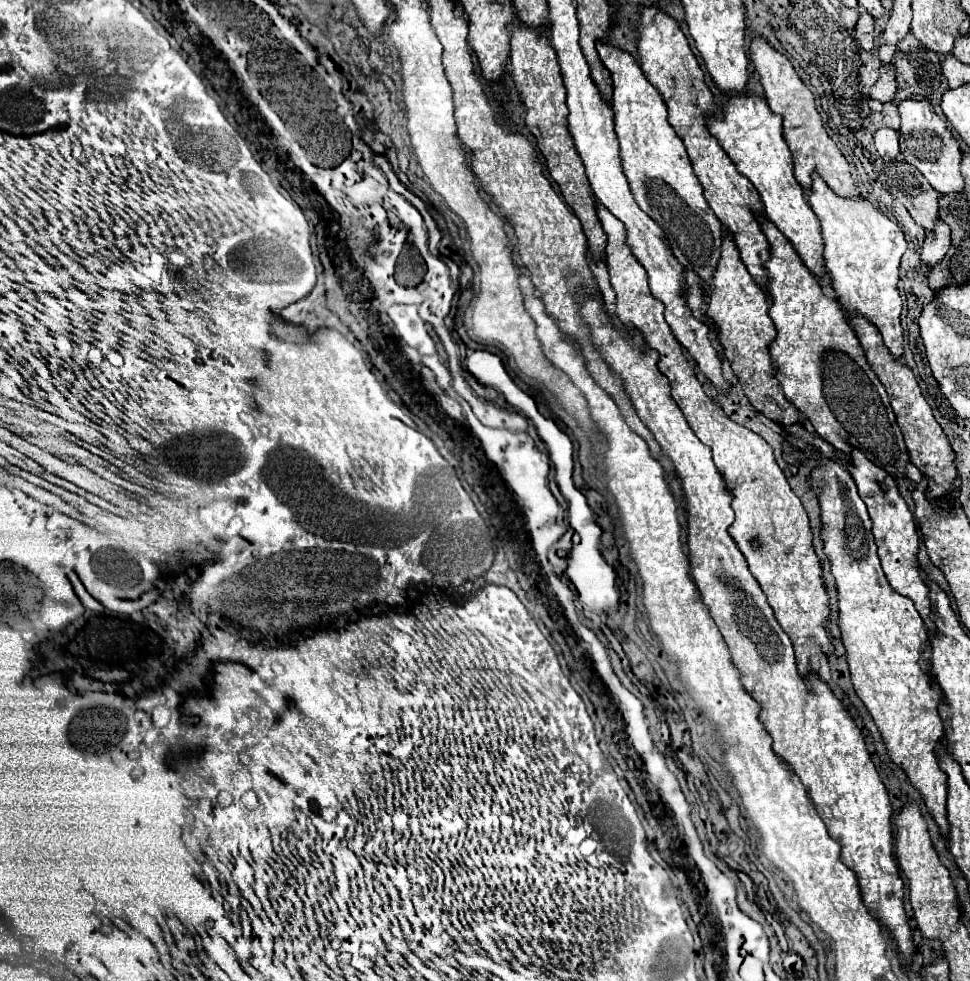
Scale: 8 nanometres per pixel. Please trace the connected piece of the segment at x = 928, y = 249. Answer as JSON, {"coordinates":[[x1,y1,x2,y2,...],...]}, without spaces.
{"coordinates":[[938,220,934,230,926,232,924,246,920,250,920,258,922,258,922,262,934,266,946,256,948,248,950,248,950,228,946,222]]}

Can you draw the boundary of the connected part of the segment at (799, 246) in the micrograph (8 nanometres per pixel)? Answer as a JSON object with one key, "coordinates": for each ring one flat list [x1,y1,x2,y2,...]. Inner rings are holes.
{"coordinates":[[738,94,732,96,724,108,722,120,708,120,710,132,718,138,722,148,730,154,732,162,736,164,738,172,746,176,758,190,766,218,790,240,798,256,802,258,804,266,816,276,822,278,826,274,824,268,824,240,820,232,820,222,812,212,802,186,794,178,794,162,788,150,788,144,782,136,782,120,780,116,772,114,766,100,752,94]]}

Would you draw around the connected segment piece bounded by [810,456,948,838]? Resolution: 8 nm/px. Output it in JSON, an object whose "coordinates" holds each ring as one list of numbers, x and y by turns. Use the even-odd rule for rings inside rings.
{"coordinates":[[820,458,818,468,812,472,810,478,812,488,818,492,820,508,822,508,822,540,824,540,824,552,832,562,832,576,836,580,838,590,838,610,840,610,840,630,842,630,842,642,846,648,852,684,858,694,858,698,864,702,866,710,870,712,874,724,878,726,882,740,886,744,886,752,892,758,896,766,900,766,914,790,924,798,924,804,932,818,936,820,942,838,948,838,948,820,946,820,946,774,942,772,938,758,936,758,936,746,942,738,942,722,938,716,938,704,942,702,942,690,938,688,938,682,934,680,930,672,930,640,928,630,914,610,912,600,898,596,880,566,880,560,876,556,876,544,872,536,872,520,866,512,866,504,858,496,856,484,852,476,842,468,840,458],[854,516,856,524,848,524,848,518]]}

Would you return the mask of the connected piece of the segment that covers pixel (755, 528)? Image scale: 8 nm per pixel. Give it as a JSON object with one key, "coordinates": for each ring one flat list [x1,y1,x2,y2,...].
{"coordinates":[[600,202,598,218,608,236,606,264,612,288,616,290,616,314,628,328,636,328,642,334,646,348,652,348,660,354,658,370,670,380,670,394,674,402,682,410,688,426,694,430,698,440,710,446,712,460,722,474,726,488,732,494,732,508,736,520,730,526,730,536,738,544,738,550,744,554,750,572,756,576,760,588,768,596,768,604,772,606,776,620,790,636,796,650,800,674,818,674,818,652,830,656,834,654,834,646,828,632,828,592,822,582,820,560,812,548,812,532,806,510,788,486,784,472,778,468,770,444,766,444,766,440,752,430,732,422,724,414,724,410,706,396,694,368,690,368,682,352,682,346,676,342,664,320,664,306,652,296,648,288,648,276,642,264,638,264,638,260,630,252,630,246,626,244,624,224,618,218,610,216,610,212]]}

